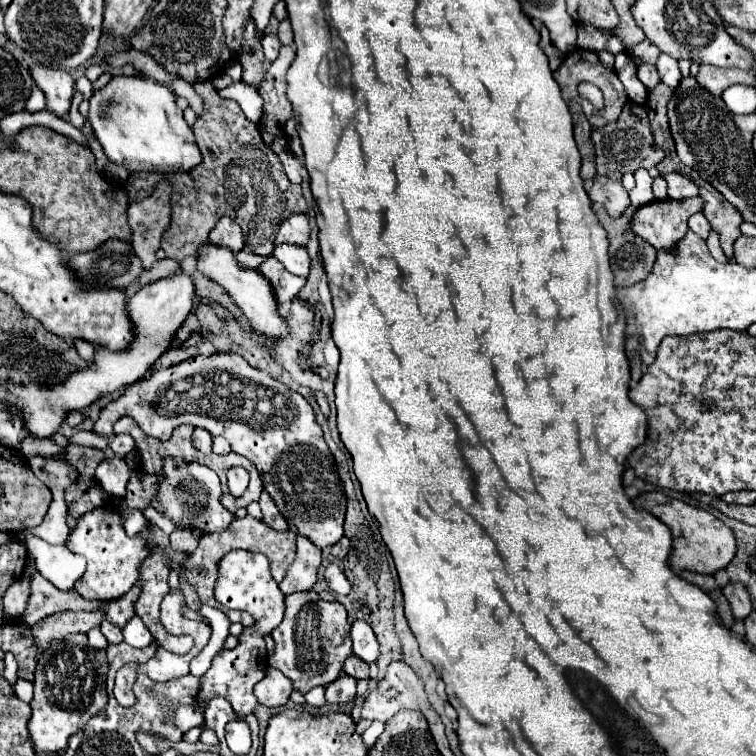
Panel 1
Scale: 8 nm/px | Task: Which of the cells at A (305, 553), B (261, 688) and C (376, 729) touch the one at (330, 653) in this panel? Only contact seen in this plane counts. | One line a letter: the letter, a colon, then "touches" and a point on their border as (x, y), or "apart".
A: touches (299, 591)
B: touches (283, 674)
C: apart

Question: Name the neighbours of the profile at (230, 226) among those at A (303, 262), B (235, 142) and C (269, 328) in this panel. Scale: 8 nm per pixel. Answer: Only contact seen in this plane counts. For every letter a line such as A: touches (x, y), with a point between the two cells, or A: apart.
A: apart
B: touches (232, 220)
C: touches (222, 246)

